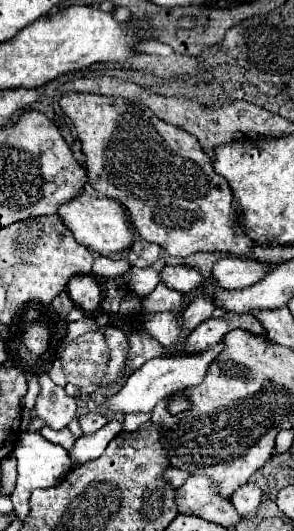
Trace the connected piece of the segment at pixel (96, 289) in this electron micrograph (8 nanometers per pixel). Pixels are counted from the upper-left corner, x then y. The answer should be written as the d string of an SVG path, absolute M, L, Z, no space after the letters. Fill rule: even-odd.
M75 275L67 283L67 293L69 293L73 305L77 305L79 309L83 309L87 313L99 309L101 285L93 275Z

